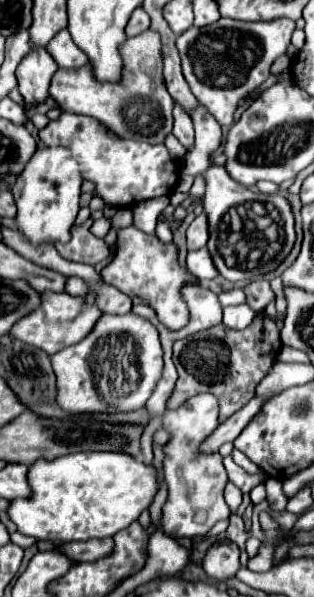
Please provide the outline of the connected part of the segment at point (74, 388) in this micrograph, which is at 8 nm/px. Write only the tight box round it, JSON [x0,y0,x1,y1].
[52,312,162,414]

